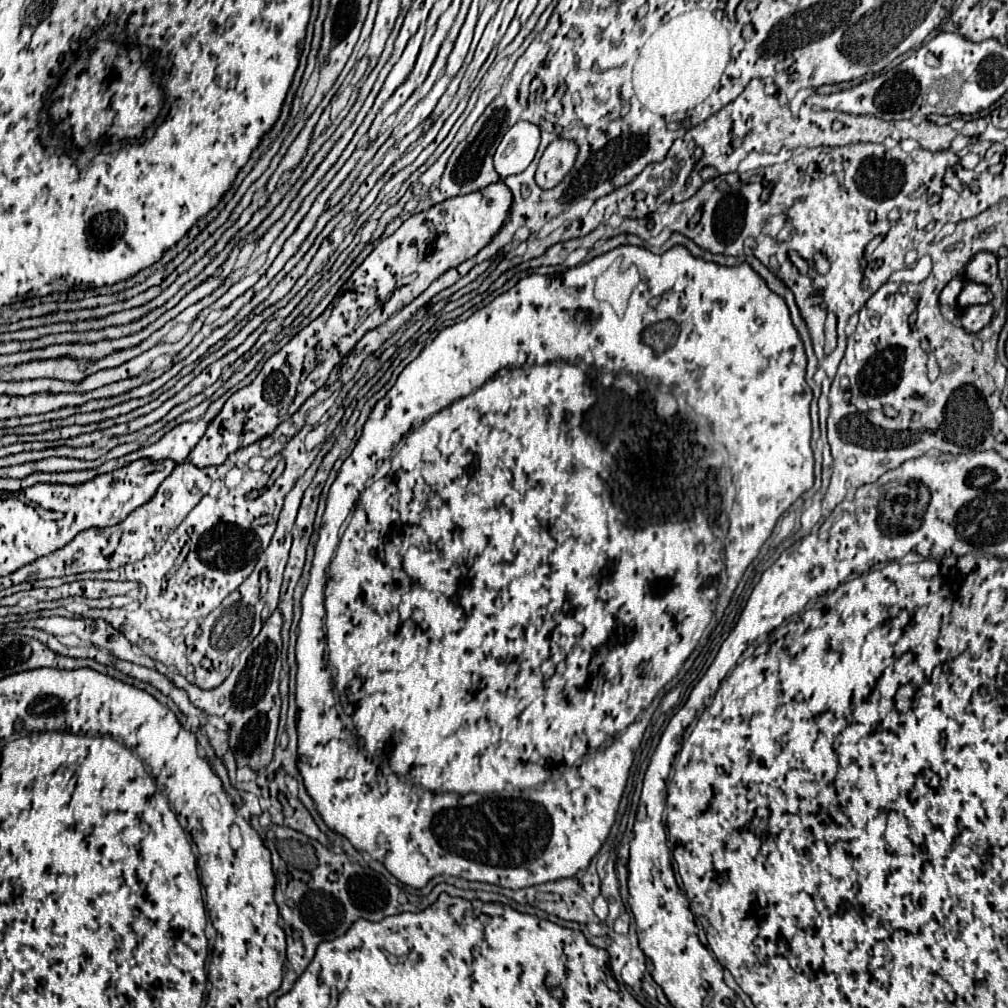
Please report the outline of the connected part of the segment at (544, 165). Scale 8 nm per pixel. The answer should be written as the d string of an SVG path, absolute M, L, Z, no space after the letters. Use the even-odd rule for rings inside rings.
M555 139L543 153L535 181L541 189L553 189L573 167L577 155L577 147L573 141L567 139Z

